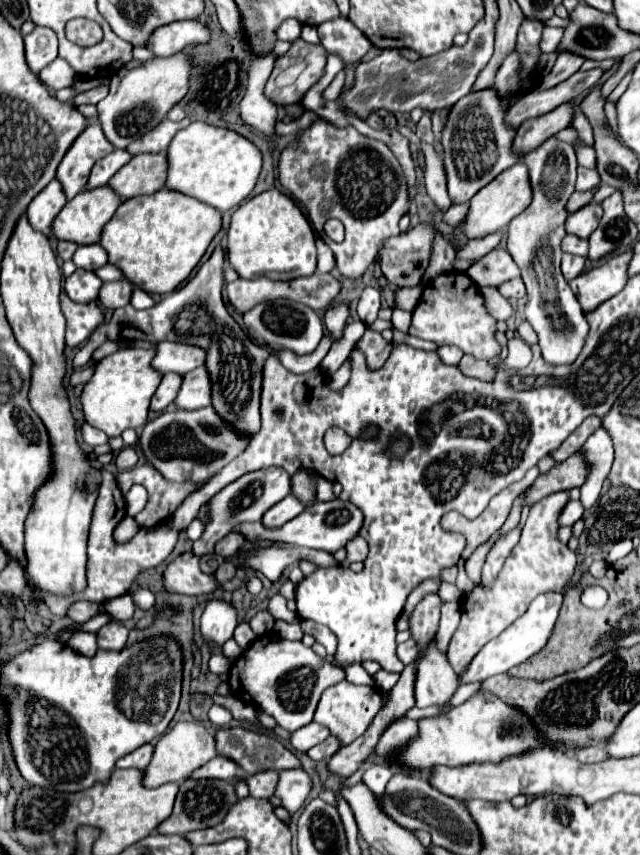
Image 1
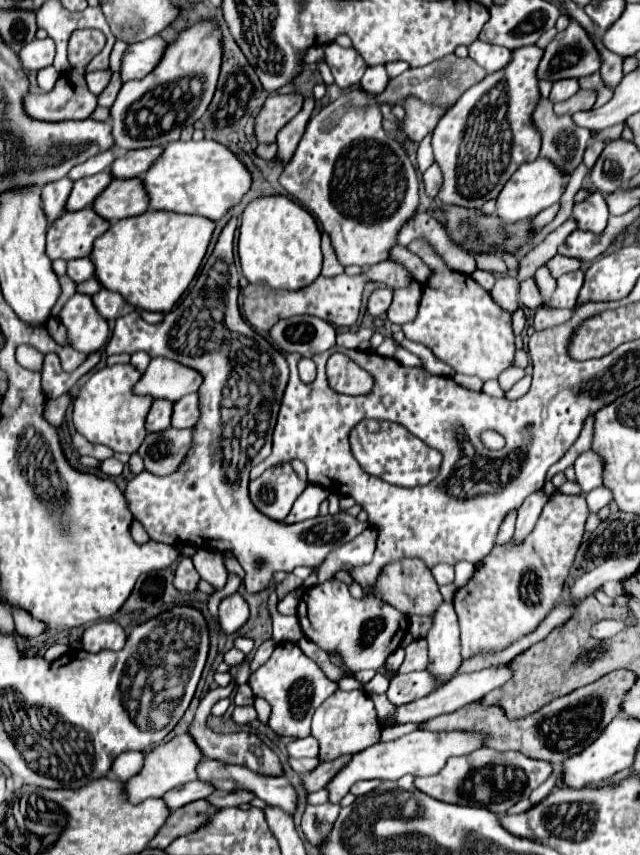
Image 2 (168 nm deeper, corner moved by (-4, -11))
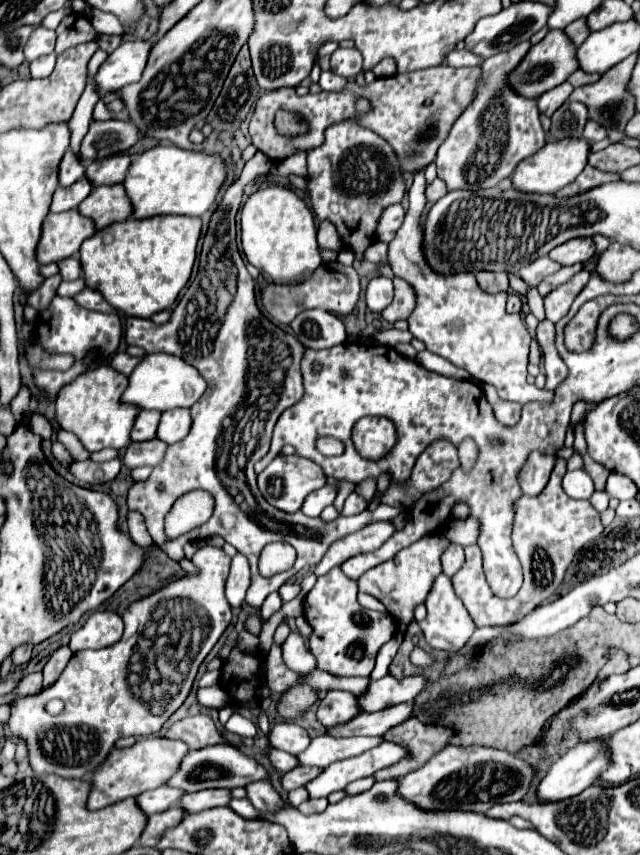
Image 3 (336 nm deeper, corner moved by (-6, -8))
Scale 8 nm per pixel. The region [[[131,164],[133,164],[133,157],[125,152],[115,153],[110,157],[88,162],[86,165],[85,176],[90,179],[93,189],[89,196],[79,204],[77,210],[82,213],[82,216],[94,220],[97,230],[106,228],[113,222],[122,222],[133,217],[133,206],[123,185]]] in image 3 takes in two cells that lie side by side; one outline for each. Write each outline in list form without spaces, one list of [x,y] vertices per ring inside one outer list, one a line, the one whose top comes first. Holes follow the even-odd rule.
[[[127,152],[115,153],[114,155],[88,162],[85,176],[90,179],[93,187],[123,183],[133,157]]]
[[[123,183],[93,187],[77,210],[94,220],[97,230],[133,217],[133,206]]]

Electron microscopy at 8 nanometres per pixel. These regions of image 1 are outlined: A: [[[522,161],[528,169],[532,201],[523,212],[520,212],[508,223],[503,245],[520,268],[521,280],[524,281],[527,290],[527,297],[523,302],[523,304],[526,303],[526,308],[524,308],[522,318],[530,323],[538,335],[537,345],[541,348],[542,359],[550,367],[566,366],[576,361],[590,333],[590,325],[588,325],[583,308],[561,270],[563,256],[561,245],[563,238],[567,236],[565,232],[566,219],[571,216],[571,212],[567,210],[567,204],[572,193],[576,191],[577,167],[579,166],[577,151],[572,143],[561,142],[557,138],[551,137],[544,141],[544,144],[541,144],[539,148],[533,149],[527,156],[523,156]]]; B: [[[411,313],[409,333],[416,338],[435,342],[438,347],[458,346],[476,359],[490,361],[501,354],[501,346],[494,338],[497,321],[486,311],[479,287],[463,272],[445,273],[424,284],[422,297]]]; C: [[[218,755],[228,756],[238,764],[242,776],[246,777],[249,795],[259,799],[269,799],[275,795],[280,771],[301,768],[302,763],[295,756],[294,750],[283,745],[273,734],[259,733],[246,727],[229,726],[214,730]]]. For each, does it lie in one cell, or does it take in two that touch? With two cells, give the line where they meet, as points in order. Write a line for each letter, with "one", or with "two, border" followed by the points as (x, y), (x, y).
A: one
B: one
C: two, border (279, 771), (267, 769), (245, 776)

